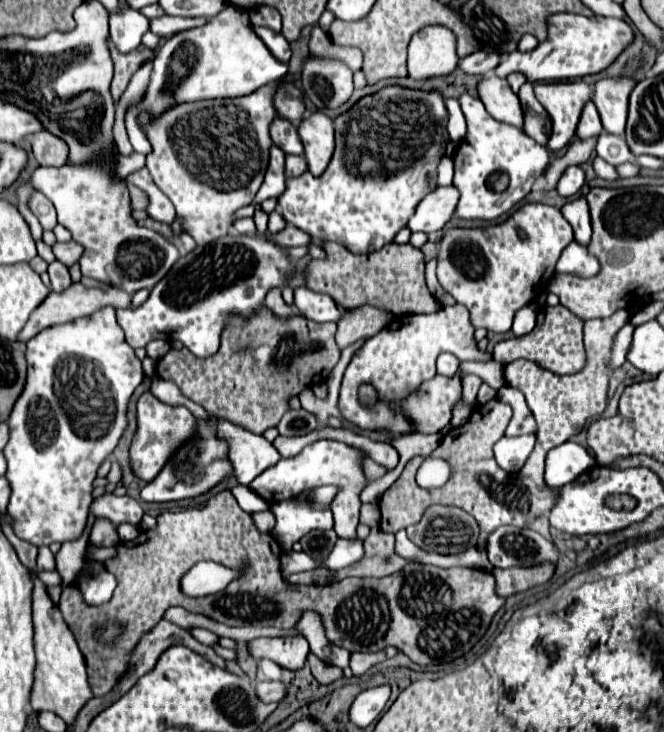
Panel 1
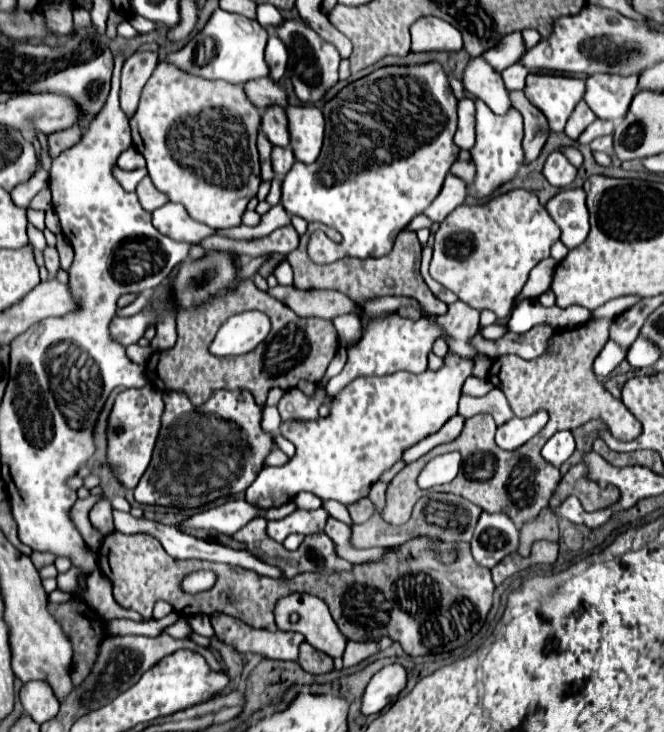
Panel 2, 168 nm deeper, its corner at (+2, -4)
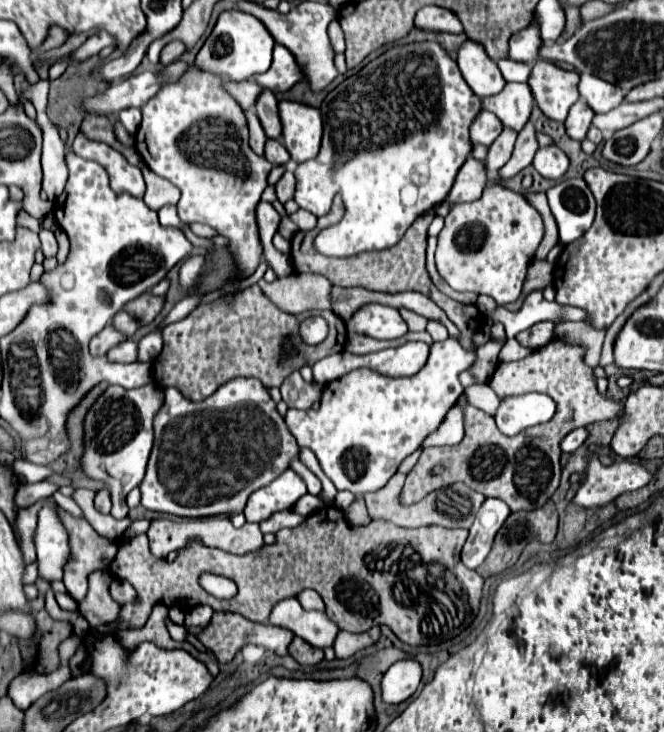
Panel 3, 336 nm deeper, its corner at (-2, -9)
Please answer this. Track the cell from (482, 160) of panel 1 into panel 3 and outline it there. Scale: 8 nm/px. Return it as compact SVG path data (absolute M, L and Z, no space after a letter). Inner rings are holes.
M507 83L503 93L499 93L499 97L485 97L481 99L481 105L483 109L495 113L505 129L513 129L515 133L519 133L529 121L533 97L529 85Z

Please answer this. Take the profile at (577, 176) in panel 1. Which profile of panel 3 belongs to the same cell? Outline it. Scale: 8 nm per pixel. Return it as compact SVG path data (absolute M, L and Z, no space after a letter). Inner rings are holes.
M547 147L539 149L533 161L533 167L545 177L545 179L561 179L569 169L569 159L559 147Z

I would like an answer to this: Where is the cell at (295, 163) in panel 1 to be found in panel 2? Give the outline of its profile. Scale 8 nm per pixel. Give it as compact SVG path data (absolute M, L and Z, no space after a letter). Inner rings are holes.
M275 146L273 152L271 152L271 162L273 162L273 172L277 178L283 178L293 162L295 162L295 156L293 156L293 150L287 146L287 148L281 148L281 146Z

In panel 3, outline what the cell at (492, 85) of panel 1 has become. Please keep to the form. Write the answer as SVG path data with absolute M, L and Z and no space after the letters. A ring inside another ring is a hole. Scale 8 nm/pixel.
M467 41L457 53L457 63L463 79L479 97L493 97L503 91L503 75L495 61L491 61L479 43Z

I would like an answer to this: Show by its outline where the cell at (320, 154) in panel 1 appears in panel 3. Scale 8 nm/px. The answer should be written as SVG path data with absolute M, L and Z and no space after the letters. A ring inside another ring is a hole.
M281 101L279 115L283 121L283 145L287 147L291 159L295 163L315 159L323 133L319 109L295 101Z

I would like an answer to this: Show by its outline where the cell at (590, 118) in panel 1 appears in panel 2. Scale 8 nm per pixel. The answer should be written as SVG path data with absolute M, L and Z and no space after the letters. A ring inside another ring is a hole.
M581 100L577 106L575 106L575 112L569 116L567 120L567 126L565 126L565 134L573 140L579 138L579 134L591 124L591 120L595 120L597 116L591 112L591 108Z

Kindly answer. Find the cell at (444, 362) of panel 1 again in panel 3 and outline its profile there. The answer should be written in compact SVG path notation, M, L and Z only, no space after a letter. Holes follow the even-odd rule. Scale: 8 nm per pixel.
M429 321L427 323L427 333L433 337L433 341L445 341L449 337L447 329L443 329L441 325L437 325L437 321Z

